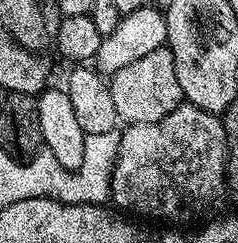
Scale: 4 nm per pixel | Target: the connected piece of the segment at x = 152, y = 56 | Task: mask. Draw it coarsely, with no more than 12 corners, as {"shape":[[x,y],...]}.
{"shape":[[166,46],[117,70],[113,106],[127,126],[184,103]]}

